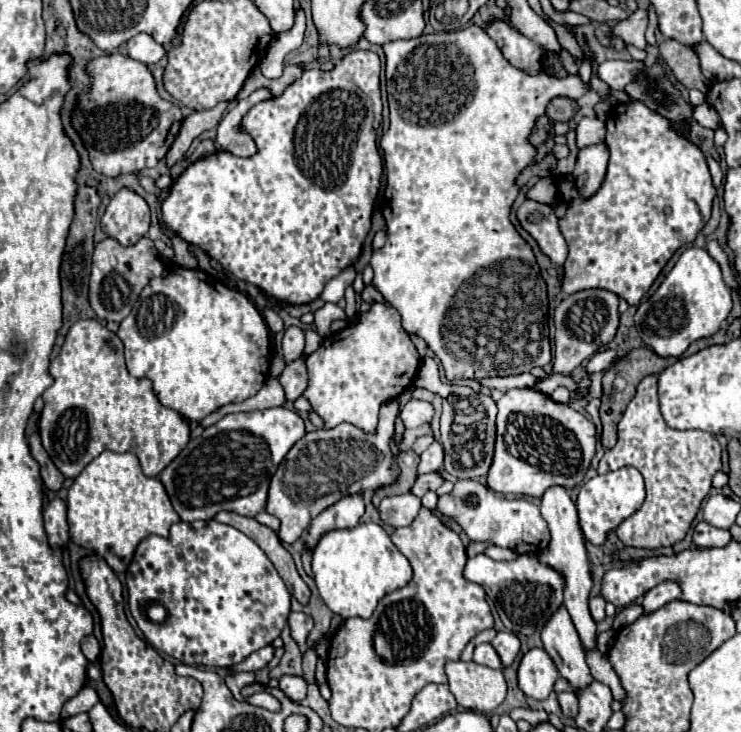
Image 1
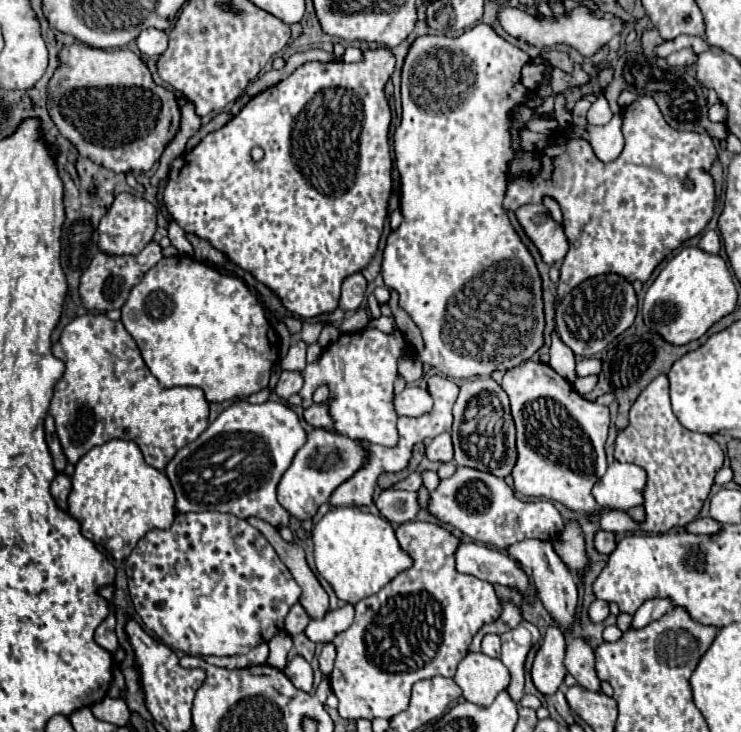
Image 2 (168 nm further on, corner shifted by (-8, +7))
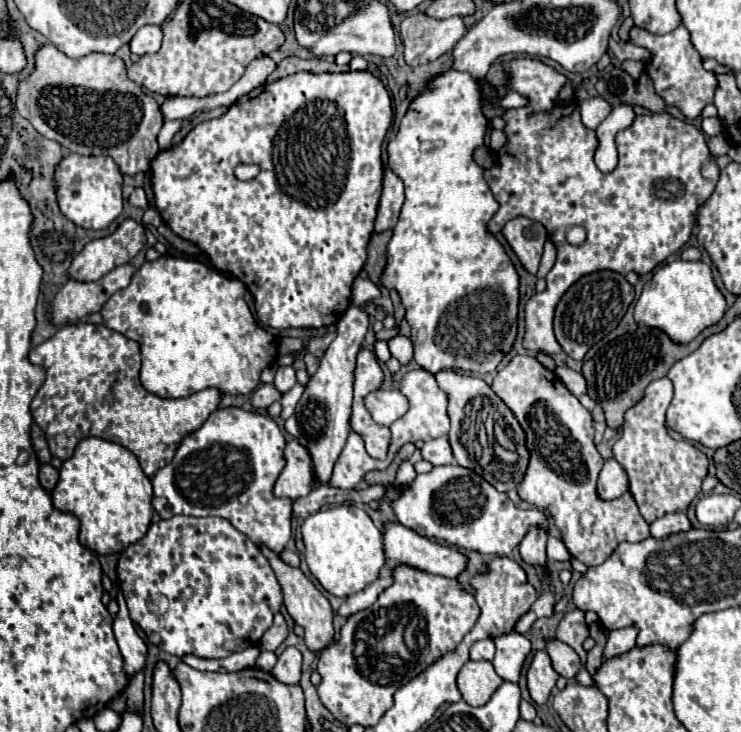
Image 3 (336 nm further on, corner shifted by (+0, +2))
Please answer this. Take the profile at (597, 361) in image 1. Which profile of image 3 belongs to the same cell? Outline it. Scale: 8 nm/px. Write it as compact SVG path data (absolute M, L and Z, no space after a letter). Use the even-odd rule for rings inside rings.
M557 367L557 369L555 369L555 375L563 381L563 385L565 385L575 397L579 397L579 395L583 395L583 393L587 391L587 387L585 387L585 377L583 377L579 371L573 371L573 369L569 369L569 367Z

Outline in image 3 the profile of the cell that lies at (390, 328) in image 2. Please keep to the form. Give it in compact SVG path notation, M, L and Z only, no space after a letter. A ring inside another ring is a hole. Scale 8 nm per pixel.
M395 335L393 339L387 341L387 345L389 345L391 355L393 355L401 365L407 365L407 363L413 359L413 343L411 343L409 337Z

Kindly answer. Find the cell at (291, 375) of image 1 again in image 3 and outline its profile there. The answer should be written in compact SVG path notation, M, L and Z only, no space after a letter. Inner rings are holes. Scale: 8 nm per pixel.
M269 383L269 385L261 385L255 393L253 393L253 407L255 409L267 409L271 403L275 403L275 401L279 401L281 399L281 393L275 389L275 385L273 383Z

